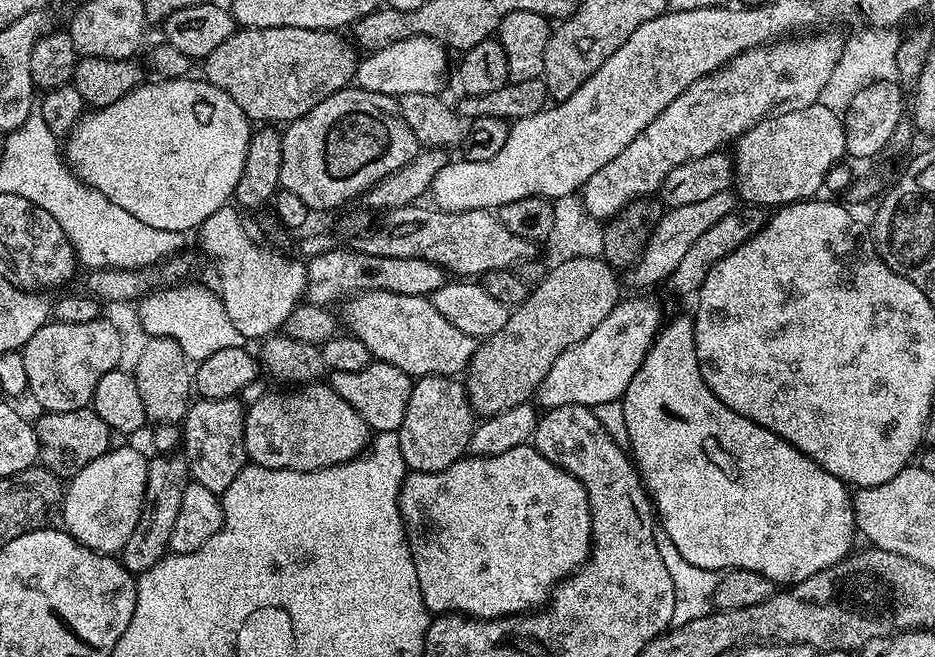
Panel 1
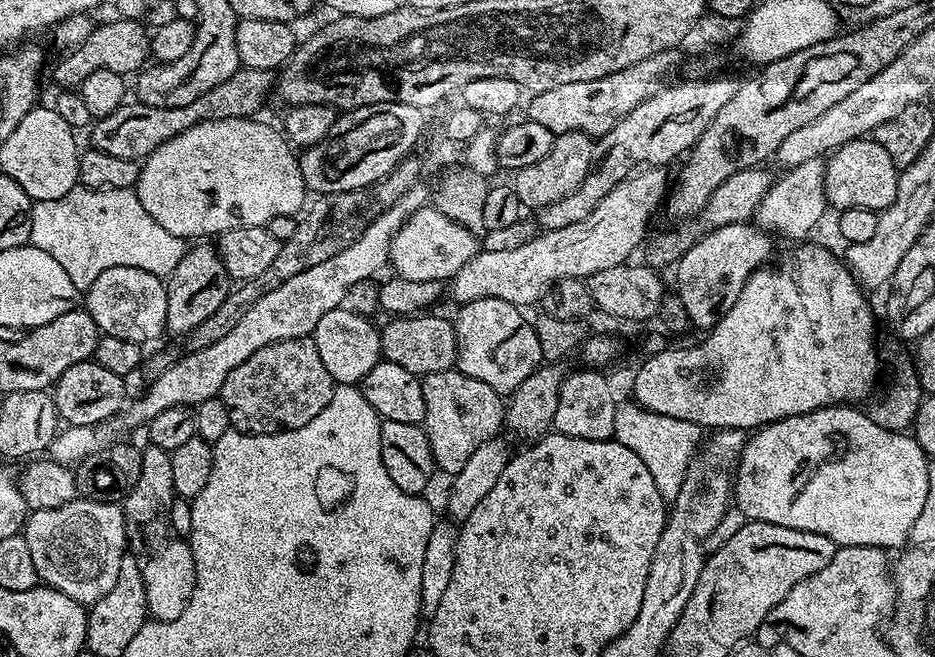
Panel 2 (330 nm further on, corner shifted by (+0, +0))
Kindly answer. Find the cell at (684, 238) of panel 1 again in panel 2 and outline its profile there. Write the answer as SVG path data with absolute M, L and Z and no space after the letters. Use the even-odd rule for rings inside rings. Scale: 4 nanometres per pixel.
M810 158L810 162L802 162L802 166L794 166L783 173L784 177L773 179L772 189L758 202L754 217L756 227L763 228L777 237L789 236L792 242L800 242L820 224L824 216L824 208L829 207L824 193L825 161L821 158ZM777 232L777 233L776 233Z

